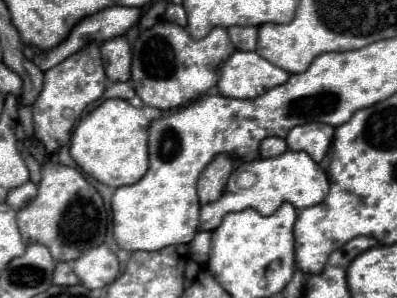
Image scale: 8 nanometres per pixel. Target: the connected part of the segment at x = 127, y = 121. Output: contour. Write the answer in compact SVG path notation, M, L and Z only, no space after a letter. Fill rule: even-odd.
M106 99L76 125L70 141L70 155L86 175L104 185L116 189L136 183L148 167L148 127L150 121L142 115L142 109L136 109L126 99Z

